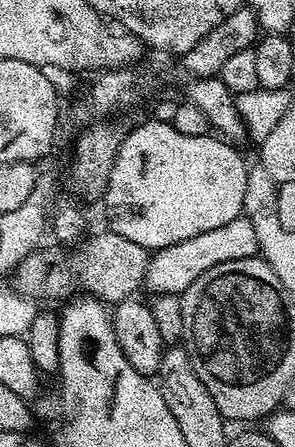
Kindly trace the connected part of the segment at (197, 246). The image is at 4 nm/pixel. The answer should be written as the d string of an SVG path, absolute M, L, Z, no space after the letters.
M244 215L234 217L225 227L213 227L213 231L205 231L201 235L193 235L193 239L185 239L181 243L173 243L164 249L156 249L151 253L151 262L147 268L146 288L152 294L182 293L209 267L217 263L229 263L233 259L245 259L256 256L260 252L257 234L253 223Z

